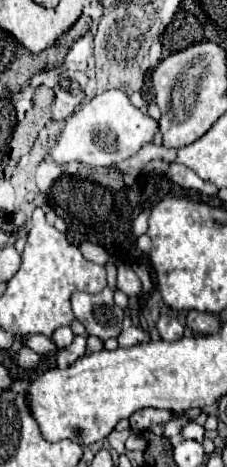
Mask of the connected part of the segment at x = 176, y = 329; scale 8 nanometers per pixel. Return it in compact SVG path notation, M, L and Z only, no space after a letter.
M160 315L158 323L156 323L156 329L158 329L158 333L164 341L176 341L184 333L184 327L172 315Z

